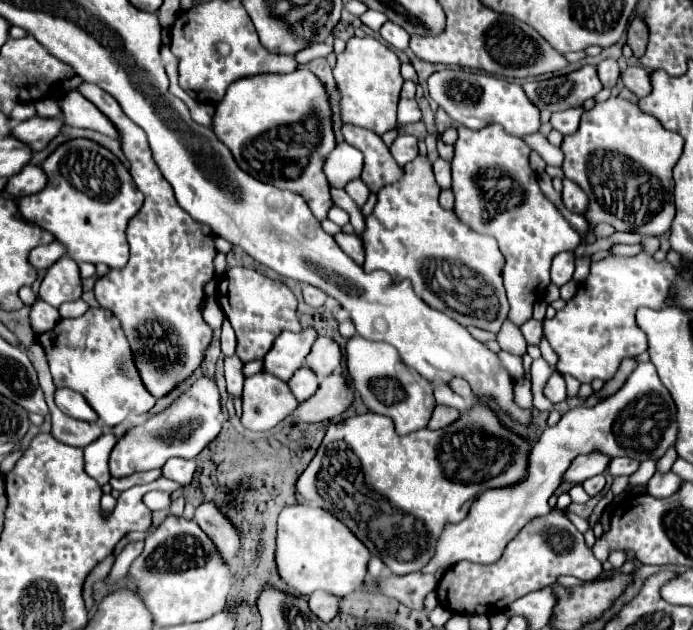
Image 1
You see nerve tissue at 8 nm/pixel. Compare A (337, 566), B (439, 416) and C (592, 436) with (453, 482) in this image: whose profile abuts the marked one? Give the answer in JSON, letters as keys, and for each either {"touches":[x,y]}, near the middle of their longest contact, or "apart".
{"A":{"touches":[358,537]},"B":{"touches":[452,422]},"C":{"touches":[472,502]}}

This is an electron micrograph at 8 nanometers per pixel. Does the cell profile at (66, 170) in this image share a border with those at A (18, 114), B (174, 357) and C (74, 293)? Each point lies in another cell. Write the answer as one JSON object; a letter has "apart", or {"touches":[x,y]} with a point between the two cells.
{"A":"apart","B":{"touches":[131,218]},"C":{"touches":[73,259]}}

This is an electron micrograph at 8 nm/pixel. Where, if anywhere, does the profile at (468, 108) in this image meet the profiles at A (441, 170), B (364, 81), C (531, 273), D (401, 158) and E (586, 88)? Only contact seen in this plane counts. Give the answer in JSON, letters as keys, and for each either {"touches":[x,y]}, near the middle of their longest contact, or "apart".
{"A":"apart","B":"apart","C":{"touches":[491,123]},"D":"apart","E":{"touches":[529,97]}}

